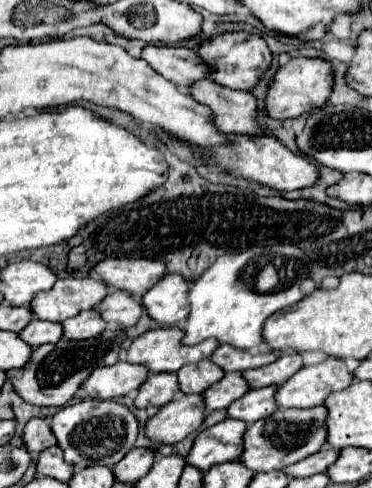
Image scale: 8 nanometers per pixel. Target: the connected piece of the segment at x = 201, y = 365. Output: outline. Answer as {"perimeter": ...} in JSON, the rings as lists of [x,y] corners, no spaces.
{"perimeter":[[[202,360],[198,364],[186,364],[178,370],[178,384],[180,392],[184,394],[202,394],[210,384],[216,384],[224,372],[222,368],[214,366],[210,360]]]}

